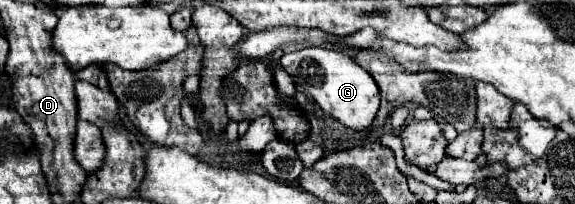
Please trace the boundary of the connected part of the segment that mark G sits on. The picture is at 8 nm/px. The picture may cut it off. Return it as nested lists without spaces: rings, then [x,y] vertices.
[[[306,47],[300,51],[284,53],[280,59],[280,67],[292,77],[296,89],[310,95],[322,107],[322,111],[326,111],[346,127],[360,131],[372,125],[380,107],[378,85],[374,83],[372,75],[342,49]]]

